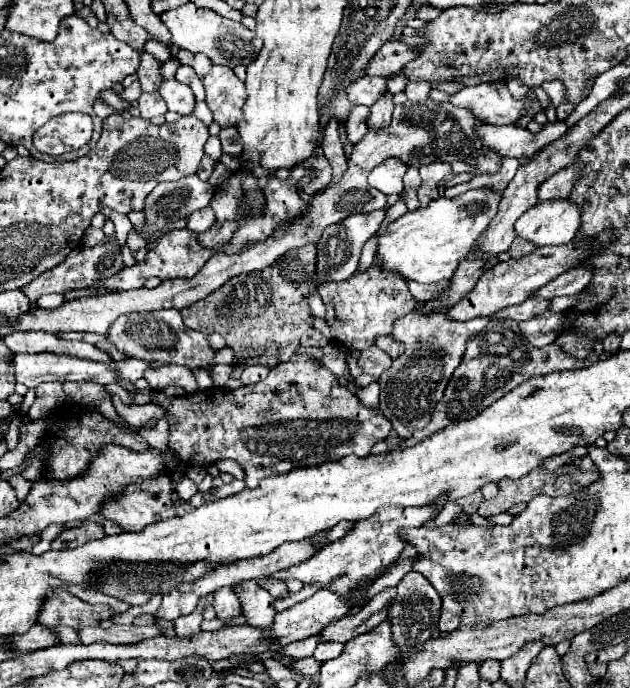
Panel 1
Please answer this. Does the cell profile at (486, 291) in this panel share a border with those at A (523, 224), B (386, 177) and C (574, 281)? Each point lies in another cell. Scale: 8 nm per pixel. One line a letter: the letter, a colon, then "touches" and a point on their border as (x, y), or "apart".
A: touches (555, 245)
B: apart
C: touches (553, 278)

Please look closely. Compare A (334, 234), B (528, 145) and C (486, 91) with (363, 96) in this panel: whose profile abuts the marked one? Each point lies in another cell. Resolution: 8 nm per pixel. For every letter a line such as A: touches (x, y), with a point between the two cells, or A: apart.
A: apart
B: apart
C: apart

